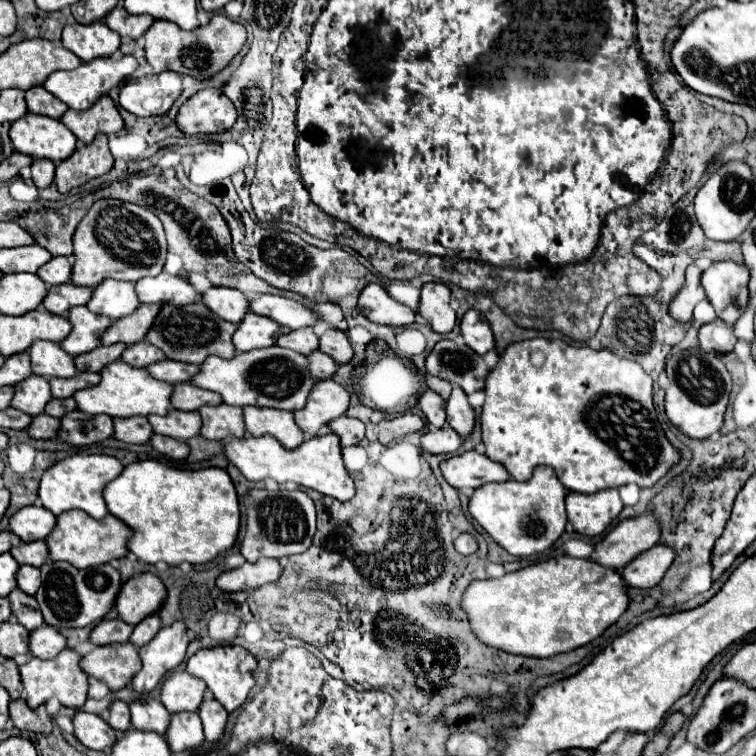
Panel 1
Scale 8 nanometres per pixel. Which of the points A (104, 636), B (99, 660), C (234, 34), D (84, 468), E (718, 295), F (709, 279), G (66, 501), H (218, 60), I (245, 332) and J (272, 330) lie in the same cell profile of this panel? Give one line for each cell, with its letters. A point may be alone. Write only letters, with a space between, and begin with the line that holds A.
A
B
C H
D G
E F
I J

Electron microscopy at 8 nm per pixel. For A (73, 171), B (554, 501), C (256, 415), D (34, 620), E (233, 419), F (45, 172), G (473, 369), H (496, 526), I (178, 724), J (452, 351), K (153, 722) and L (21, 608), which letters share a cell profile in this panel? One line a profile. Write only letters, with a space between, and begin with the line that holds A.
A
B H
C
D L
E
F
G J
I
K

